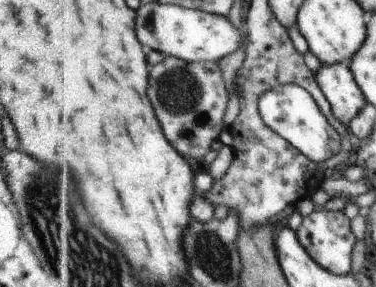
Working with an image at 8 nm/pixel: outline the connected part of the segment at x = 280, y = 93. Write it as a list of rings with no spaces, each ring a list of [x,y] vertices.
[[[296,84],[279,85],[260,98],[260,111],[263,120],[276,133],[286,138],[295,149],[307,154],[313,162],[325,161],[326,116],[308,90]]]

